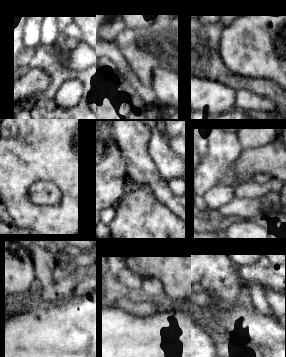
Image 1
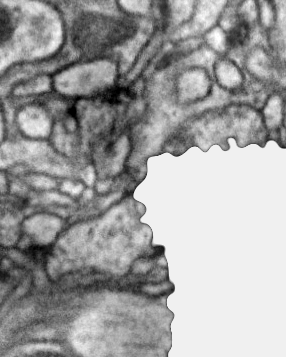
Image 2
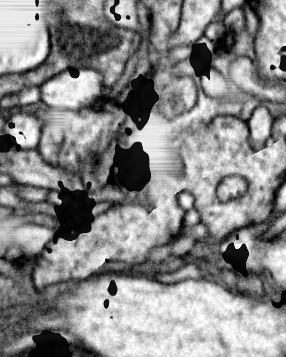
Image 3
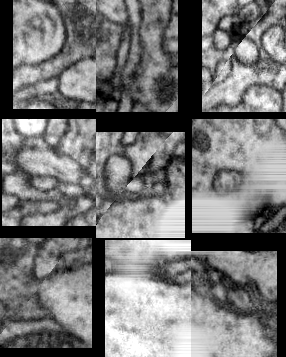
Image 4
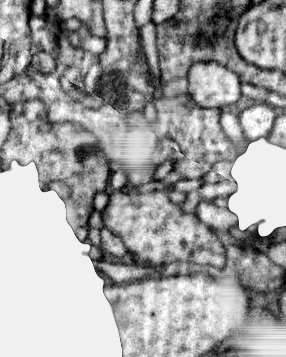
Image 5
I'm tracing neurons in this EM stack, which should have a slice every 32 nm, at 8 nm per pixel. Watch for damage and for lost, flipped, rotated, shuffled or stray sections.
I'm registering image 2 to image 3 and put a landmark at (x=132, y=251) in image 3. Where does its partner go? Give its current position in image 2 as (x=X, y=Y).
(x=119, y=262)

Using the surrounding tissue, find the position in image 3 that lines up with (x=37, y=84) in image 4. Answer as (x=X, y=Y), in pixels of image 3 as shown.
(x=21, y=94)

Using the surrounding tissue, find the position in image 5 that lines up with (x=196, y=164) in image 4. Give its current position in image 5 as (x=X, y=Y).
(x=87, y=175)

